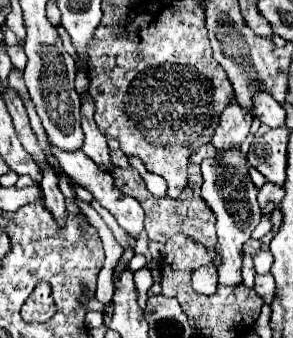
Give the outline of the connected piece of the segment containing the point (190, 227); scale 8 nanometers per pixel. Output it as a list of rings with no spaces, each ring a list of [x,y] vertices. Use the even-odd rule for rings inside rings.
[[[204,144],[200,146],[190,162],[188,162],[188,186],[186,190],[182,192],[180,198],[170,198],[170,196],[164,196],[164,198],[156,198],[152,196],[148,190],[146,190],[146,184],[142,180],[142,176],[128,168],[128,170],[122,170],[122,168],[116,168],[114,170],[114,182],[120,190],[124,190],[124,194],[136,198],[140,202],[140,206],[144,208],[146,212],[146,220],[144,220],[144,228],[148,232],[148,238],[154,240],[154,242],[166,242],[168,238],[172,238],[174,234],[188,234],[194,242],[200,242],[204,248],[208,250],[216,250],[216,220],[214,220],[214,214],[212,210],[208,210],[208,204],[204,202],[202,194],[200,194],[200,186],[202,186],[202,174],[200,174],[200,164],[204,158],[216,158],[216,148],[212,144]]]

